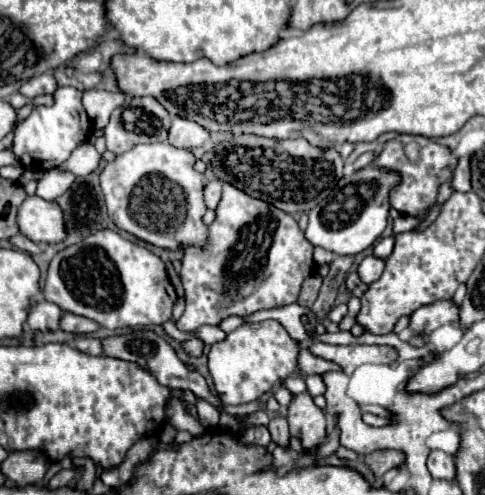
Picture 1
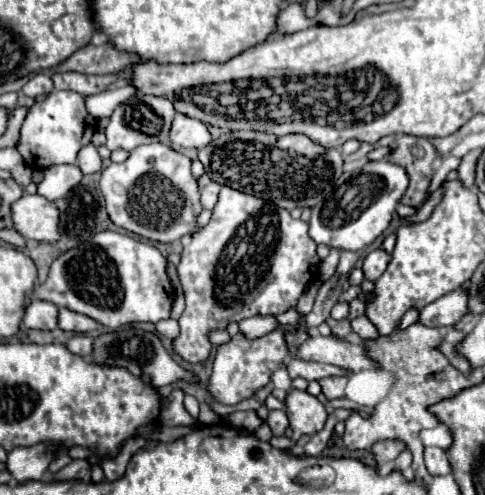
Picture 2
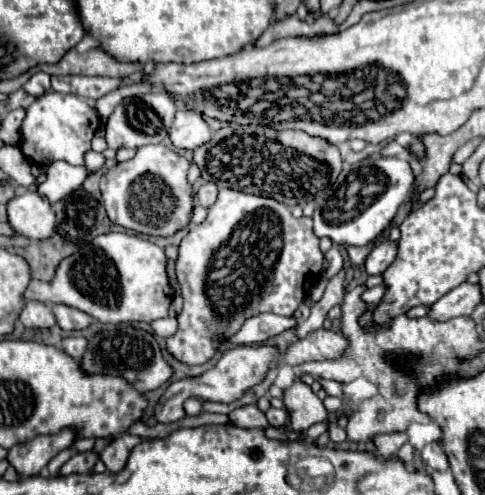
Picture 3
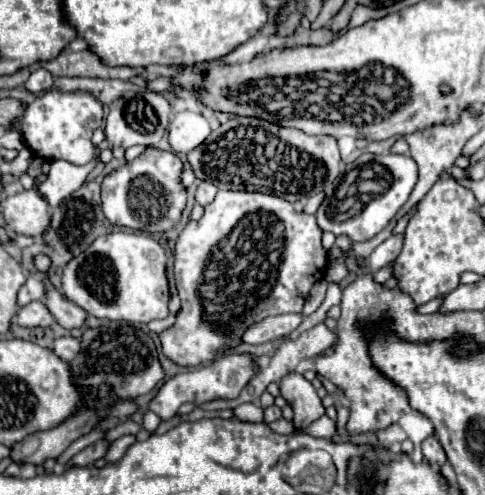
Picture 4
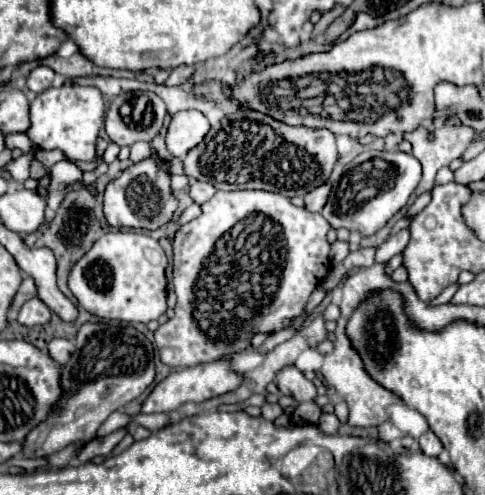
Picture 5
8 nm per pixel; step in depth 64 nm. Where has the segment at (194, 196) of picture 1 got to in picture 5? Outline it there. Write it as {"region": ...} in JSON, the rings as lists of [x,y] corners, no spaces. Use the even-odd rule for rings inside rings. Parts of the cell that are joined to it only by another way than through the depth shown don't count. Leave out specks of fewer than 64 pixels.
{"region":[[[144,158],[122,172],[120,178],[110,180],[104,192],[104,214],[110,226],[114,228],[146,228],[158,230],[168,224],[178,208],[178,198],[172,194],[170,180],[172,176],[164,170],[170,170],[170,162],[164,158]]]}

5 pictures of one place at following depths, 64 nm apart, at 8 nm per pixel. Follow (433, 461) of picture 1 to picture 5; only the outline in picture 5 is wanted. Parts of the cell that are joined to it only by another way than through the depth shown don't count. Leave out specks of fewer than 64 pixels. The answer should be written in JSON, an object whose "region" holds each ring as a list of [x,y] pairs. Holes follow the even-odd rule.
{"region":[[[426,432],[426,434],[420,438],[420,448],[422,448],[422,452],[424,452],[426,456],[432,456],[432,458],[438,458],[438,456],[442,454],[442,450],[444,450],[434,432]]]}

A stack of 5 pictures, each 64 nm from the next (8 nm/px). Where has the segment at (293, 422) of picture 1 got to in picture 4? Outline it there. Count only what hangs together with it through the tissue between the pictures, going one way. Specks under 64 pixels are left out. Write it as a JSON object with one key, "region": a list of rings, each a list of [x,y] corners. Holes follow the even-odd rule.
{"region":[[[292,372],[286,378],[282,378],[280,394],[294,410],[292,422],[296,428],[304,428],[326,414],[314,386],[298,372]]]}

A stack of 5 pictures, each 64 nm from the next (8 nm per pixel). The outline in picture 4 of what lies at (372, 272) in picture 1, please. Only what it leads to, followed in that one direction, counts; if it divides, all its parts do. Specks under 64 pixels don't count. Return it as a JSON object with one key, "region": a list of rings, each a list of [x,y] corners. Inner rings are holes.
{"region":[[[390,236],[386,242],[382,242],[370,256],[368,256],[368,268],[370,272],[378,272],[380,268],[392,264],[396,260],[396,256],[400,254],[402,250],[402,242],[404,242],[404,236]]]}

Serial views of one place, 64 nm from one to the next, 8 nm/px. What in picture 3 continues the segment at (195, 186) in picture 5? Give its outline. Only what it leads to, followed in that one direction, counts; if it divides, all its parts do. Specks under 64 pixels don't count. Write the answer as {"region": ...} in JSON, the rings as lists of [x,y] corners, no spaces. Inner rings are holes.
{"region":[[[208,182],[208,184],[204,184],[200,190],[198,190],[198,204],[200,206],[204,206],[204,208],[210,208],[214,202],[216,202],[216,196],[218,196],[218,186],[216,184],[212,184],[212,182]]]}

